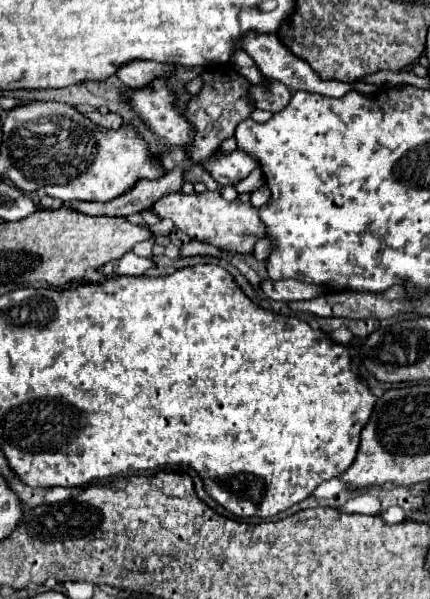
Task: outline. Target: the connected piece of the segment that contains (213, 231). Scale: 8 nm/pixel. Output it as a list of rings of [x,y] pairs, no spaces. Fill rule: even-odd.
[[[176,192],[168,198],[160,198],[152,208],[160,218],[170,218],[178,230],[188,234],[192,240],[208,242],[220,250],[228,252],[240,252],[240,254],[252,254],[254,244],[262,238],[266,238],[266,226],[260,220],[258,208],[252,204],[244,204],[240,200],[228,202],[220,196],[220,192],[202,192],[186,196],[182,192]]]

